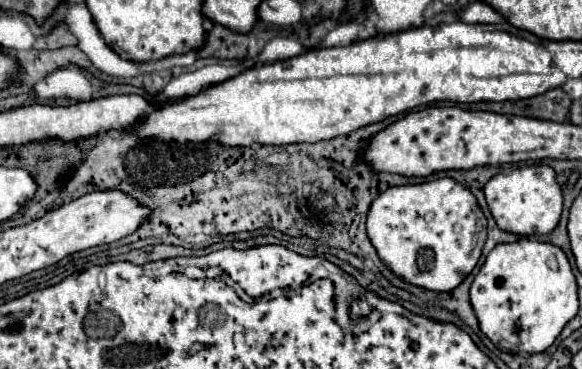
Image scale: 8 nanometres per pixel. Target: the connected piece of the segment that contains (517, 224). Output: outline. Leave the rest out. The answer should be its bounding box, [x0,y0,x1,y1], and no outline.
[483,164,563,236]

